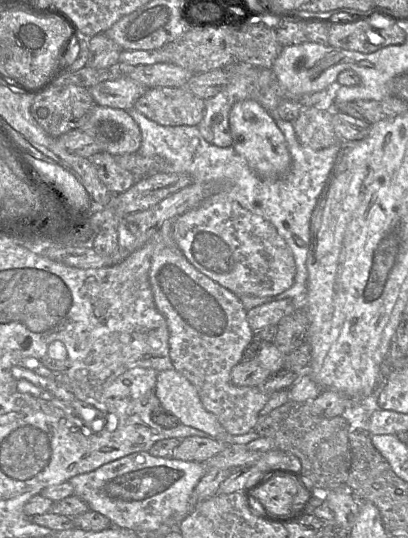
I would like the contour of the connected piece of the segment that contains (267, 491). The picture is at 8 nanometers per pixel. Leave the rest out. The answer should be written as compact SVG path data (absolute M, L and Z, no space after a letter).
M274 476L262 486L252 491L267 511L274 516L286 514L291 509L298 491L298 483L287 476Z

